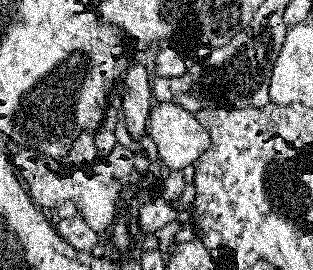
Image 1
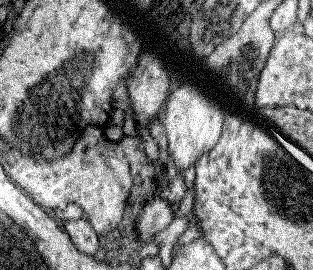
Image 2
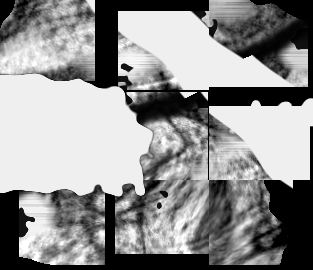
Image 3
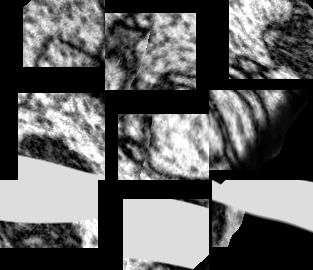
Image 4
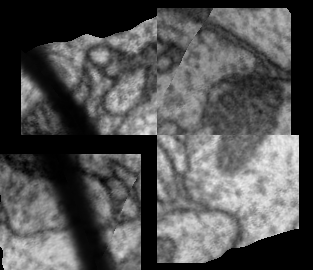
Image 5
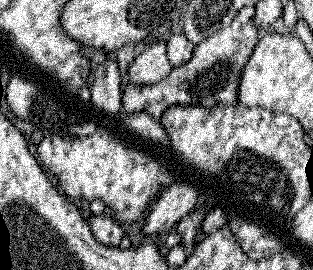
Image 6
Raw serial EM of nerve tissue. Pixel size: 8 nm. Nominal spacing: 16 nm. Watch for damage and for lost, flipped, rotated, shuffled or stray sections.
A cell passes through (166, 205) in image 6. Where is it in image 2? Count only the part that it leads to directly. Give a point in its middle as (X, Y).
(157, 215)

